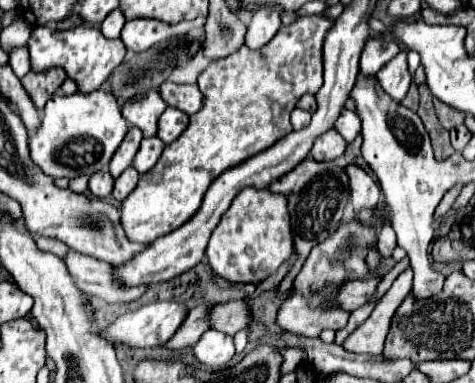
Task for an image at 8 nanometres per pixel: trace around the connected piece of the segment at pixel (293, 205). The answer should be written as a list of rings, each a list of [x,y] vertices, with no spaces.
[[[306,158],[292,172],[272,182],[268,190],[274,194],[282,194],[288,200],[294,252],[298,256],[298,260],[294,262],[294,266],[279,285],[279,292],[284,293],[292,286],[293,279],[299,273],[302,264],[306,262],[306,256],[310,254],[314,244],[320,244],[322,240],[326,240],[330,232],[334,232],[334,228],[338,228],[342,210],[350,198],[350,188],[348,188],[348,176],[340,166],[336,166],[334,162],[316,162],[312,158]]]

